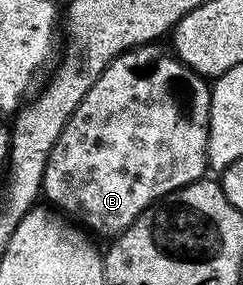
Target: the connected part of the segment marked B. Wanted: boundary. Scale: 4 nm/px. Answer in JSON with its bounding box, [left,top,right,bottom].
[42,44,211,240]

